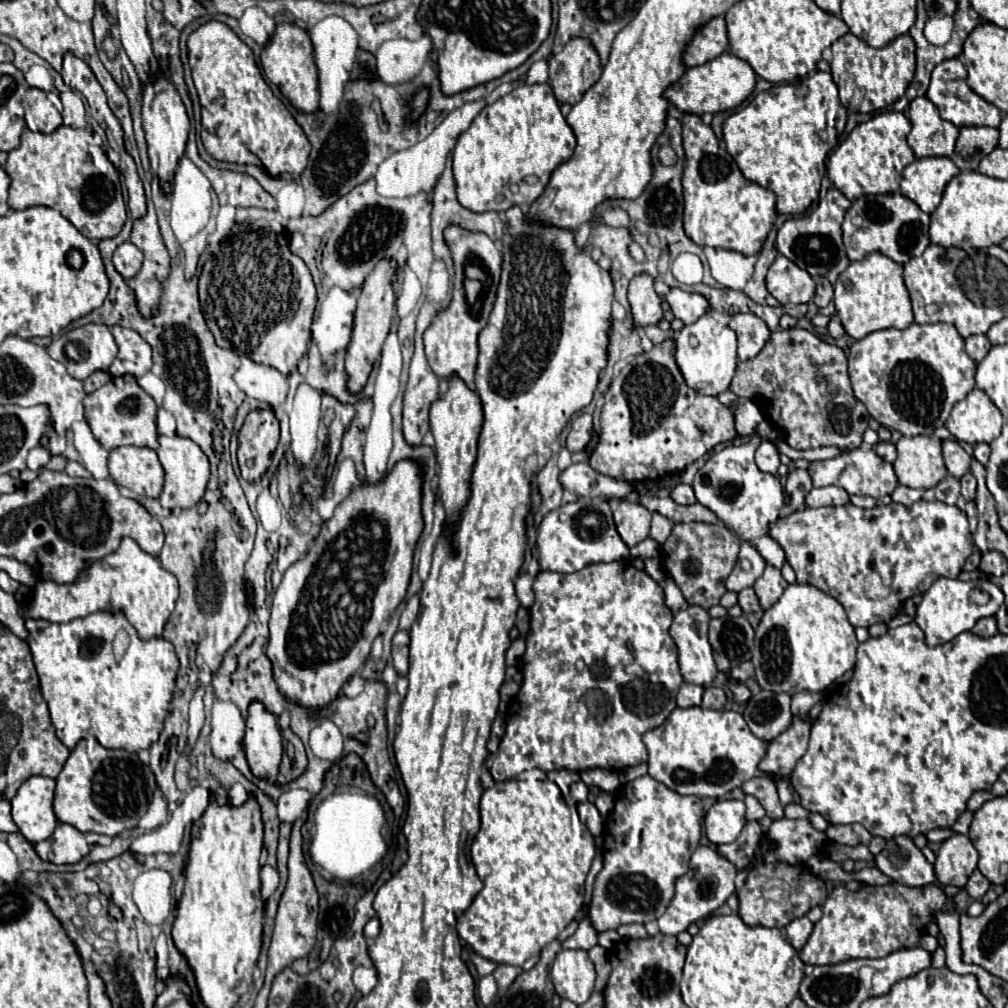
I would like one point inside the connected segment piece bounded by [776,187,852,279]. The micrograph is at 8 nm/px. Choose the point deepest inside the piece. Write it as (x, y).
(814, 242)

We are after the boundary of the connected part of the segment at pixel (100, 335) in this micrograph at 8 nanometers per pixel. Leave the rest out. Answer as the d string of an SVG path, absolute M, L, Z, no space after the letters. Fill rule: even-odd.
M90 323L56 339L48 353L52 359L64 363L74 379L84 381L94 371L108 371L118 355L118 347L110 327Z

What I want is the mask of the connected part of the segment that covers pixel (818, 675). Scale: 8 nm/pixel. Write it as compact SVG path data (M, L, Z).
M792 583L784 589L778 603L764 611L756 627L754 657L756 681L766 691L800 693L824 691L832 681L850 671L856 663L858 639L844 607L814 585Z

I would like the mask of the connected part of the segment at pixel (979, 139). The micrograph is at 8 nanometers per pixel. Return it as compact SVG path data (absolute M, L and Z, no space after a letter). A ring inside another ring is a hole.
M960 127L954 155L950 157L960 171L976 171L978 163L998 145L994 127Z

